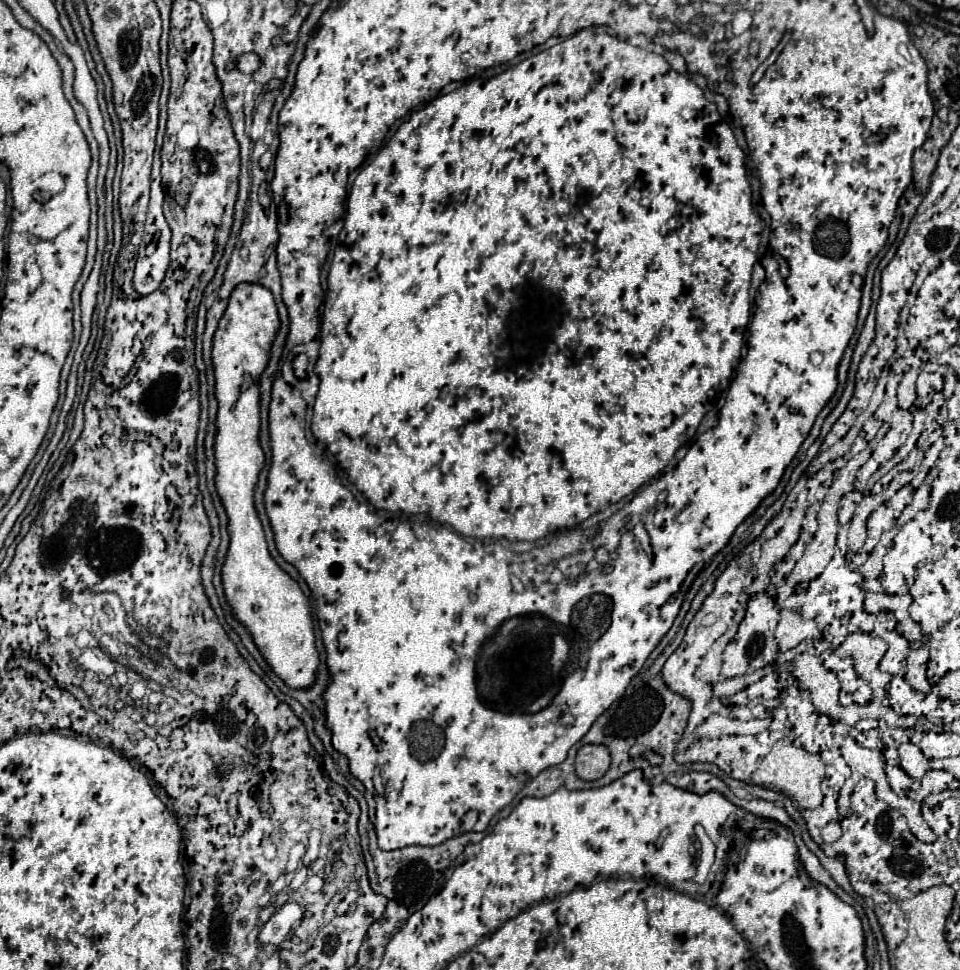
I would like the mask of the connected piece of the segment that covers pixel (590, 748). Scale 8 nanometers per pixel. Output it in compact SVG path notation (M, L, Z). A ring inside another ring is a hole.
M583 745L577 751L575 771L581 779L595 781L595 779L601 779L607 773L609 763L611 763L609 751L603 745Z

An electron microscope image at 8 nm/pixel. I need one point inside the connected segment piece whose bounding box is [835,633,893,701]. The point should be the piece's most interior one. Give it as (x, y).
(865, 649)

